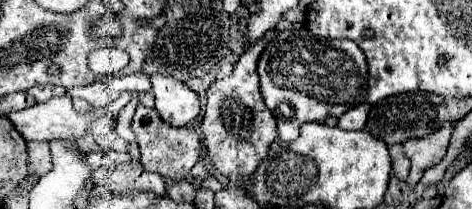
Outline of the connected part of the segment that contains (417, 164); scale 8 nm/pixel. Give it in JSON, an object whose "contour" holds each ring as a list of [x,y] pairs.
{"contour":[[[449,122],[443,128],[439,128],[435,134],[419,140],[407,140],[403,144],[405,156],[410,160],[410,172],[406,180],[409,186],[415,186],[421,180],[423,172],[431,166],[435,166],[447,152],[449,138],[453,132],[455,124]]]}

